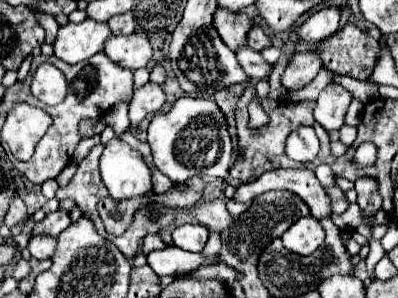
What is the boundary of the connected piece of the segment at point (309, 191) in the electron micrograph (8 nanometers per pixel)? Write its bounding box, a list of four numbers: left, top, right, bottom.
[233,169,331,219]

